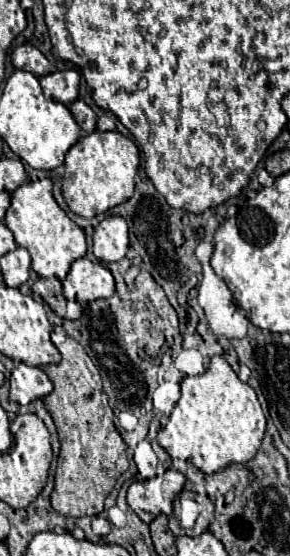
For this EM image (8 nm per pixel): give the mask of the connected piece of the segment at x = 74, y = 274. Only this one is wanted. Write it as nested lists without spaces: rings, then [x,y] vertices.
[[[81,257],[71,265],[63,287],[65,295],[73,295],[79,303],[91,303],[95,299],[115,295],[115,281],[111,271],[101,263],[89,261],[87,257]]]

